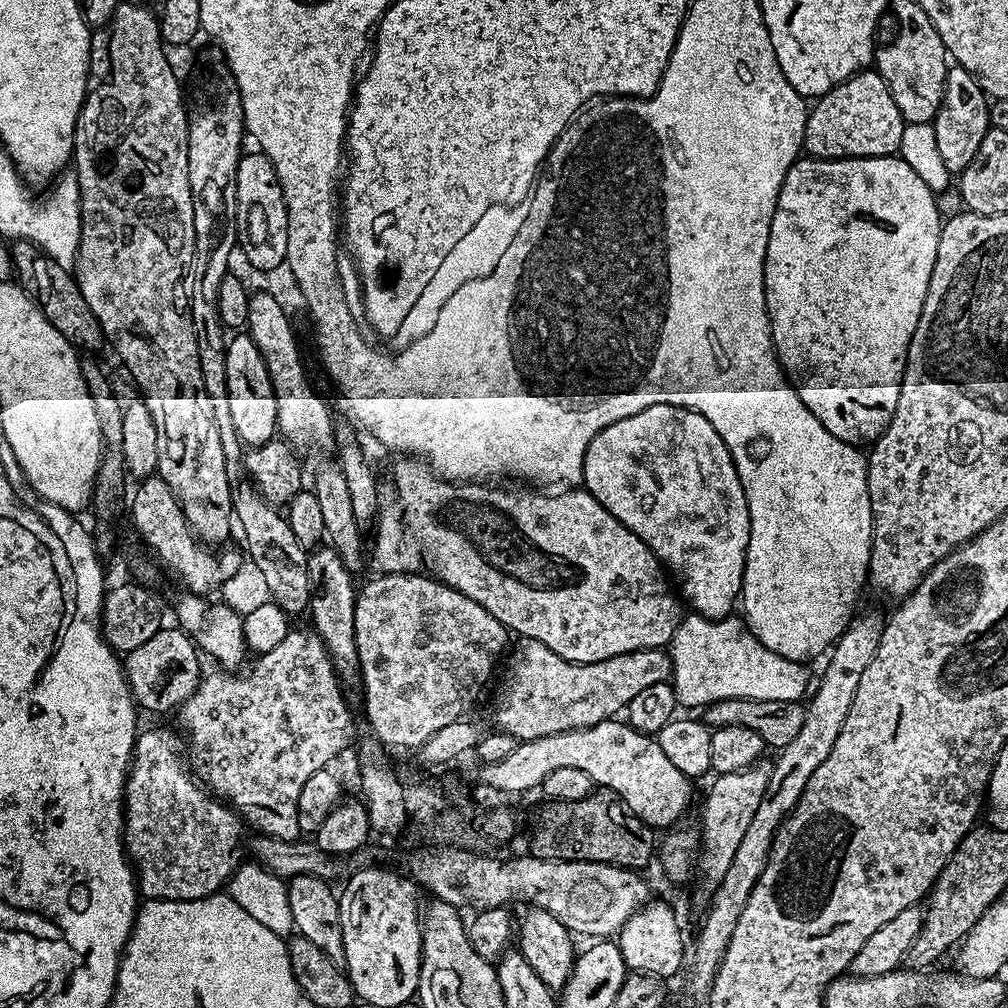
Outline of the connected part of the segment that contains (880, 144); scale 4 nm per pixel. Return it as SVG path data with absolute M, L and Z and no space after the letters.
M875 70L856 72L811 105L803 151L818 160L895 156L900 150L904 125L902 114L880 73Z

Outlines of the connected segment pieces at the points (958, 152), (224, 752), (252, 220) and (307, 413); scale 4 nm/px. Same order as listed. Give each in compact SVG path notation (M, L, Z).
M949 67L944 79L944 97L932 125L934 138L938 141L938 151L942 154L942 162L946 162L946 170L950 174L964 172L966 166L970 166L971 160L974 159L974 154L978 154L978 146L982 146L982 138L986 138L990 127L989 97L965 68Z
M289 630L286 638L282 638L282 642L278 642L278 646L274 646L274 650L259 653L255 659L252 668L244 666L239 670L215 670L216 672L210 673L209 676L207 673L201 679L200 685L194 690L194 694L190 694L186 703L180 705L178 717L180 716L180 724L184 727L185 734L188 735L188 756L186 752L186 760L194 773L195 779L207 788L217 800L223 800L229 808L234 809L236 815L244 821L245 825L252 827L253 824L257 833L273 836L276 839L299 841L302 833L298 826L298 796L302 794L302 786L306 786L306 781L318 770L328 768L331 765L331 760L343 750L344 731L347 730L352 716L348 713L348 704L344 701L342 685L332 668L327 648L316 631L296 632L296 630Z
M251 150L252 152L245 151L240 157L238 166L236 167L236 239L238 241L239 251L244 251L244 256L257 268L260 272L272 272L276 267L281 267L286 258L286 202L282 198L282 186L278 182L278 174L274 170L274 162L270 162L270 158L266 158L263 152L259 150Z
M253 291L248 298L248 335L262 354L262 361L269 371L270 382L277 400L277 429L297 453L305 454L311 448L332 448L334 444L334 419L328 413L324 400L316 396L304 373L304 362L300 358L300 346L296 342L296 332L286 309L276 296L268 292Z

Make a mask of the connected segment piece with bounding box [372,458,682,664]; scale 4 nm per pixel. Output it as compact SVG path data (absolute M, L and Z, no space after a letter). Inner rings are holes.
M396 458L392 464L392 484L396 487L396 500L386 503L379 509L374 523L374 535L372 540L372 564L377 573L385 572L414 572L423 570L431 574L435 579L441 580L446 586L456 588L466 598L474 598L478 606L490 610L498 622L502 622L509 633L517 637L529 636L542 646L550 646L554 654L566 658L570 662L589 664L590 662L602 662L606 658L614 658L618 654L626 654L643 648L659 648L671 645L672 635L678 630L682 619L680 612L681 601L677 593L668 589L669 577L659 560L598 498L594 498L583 487L576 486L571 490L560 490L557 496L551 496L548 490L532 490L536 492L523 492L520 488L491 488L491 483L484 482L456 482L452 483L441 478L423 459L420 458Z

